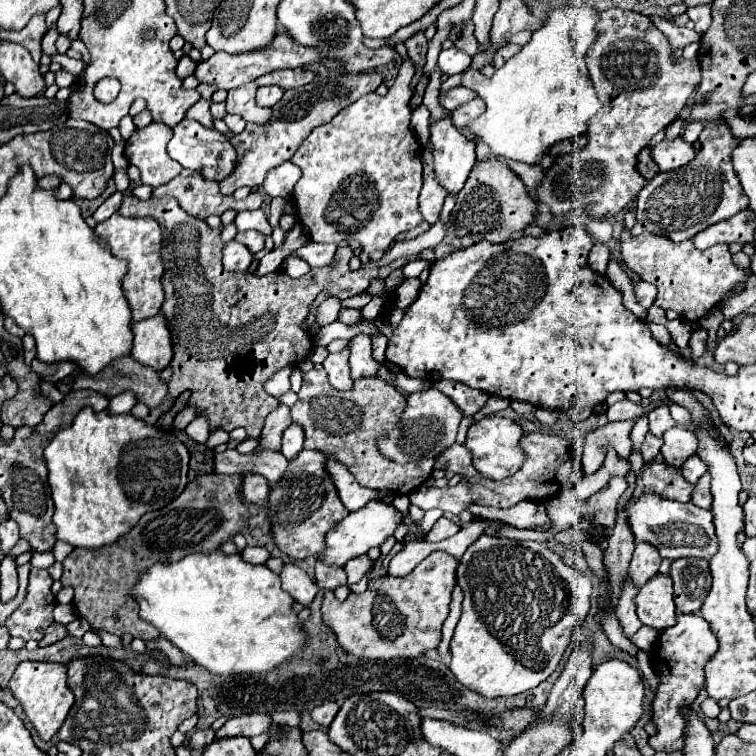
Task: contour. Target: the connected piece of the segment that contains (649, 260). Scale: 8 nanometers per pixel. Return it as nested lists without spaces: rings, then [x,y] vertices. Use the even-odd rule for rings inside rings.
[[[622,229],[620,249],[624,263],[638,273],[640,279],[656,285],[658,295],[654,305],[672,309],[690,323],[698,323],[706,317],[714,307],[718,307],[724,295],[746,279],[746,273],[732,263],[728,245],[714,245],[706,251],[698,251],[690,239],[684,243],[674,243],[666,235],[652,235],[648,231],[632,237],[628,229]]]

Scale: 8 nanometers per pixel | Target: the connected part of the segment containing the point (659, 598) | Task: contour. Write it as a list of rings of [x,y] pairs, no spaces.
[[[662,573],[654,575],[636,595],[636,613],[640,621],[658,631],[672,627],[676,623],[676,607],[672,593],[672,577]]]

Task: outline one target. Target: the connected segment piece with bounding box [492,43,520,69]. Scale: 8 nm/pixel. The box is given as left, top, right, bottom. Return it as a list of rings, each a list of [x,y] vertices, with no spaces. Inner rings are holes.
[[[508,43],[508,45],[504,45],[498,53],[496,53],[496,57],[494,57],[494,69],[500,69],[514,53],[518,53],[520,51],[520,45],[514,45],[514,43]]]

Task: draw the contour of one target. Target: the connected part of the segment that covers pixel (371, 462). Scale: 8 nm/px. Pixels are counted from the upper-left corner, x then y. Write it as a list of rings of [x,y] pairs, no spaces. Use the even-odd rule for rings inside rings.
[[[312,369],[304,375],[298,401],[290,409],[292,421],[304,429],[304,449],[334,453],[356,477],[362,487],[388,489],[398,495],[408,495],[418,489],[424,479],[432,475],[434,461],[418,459],[396,463],[384,457],[378,449],[378,437],[392,431],[406,409],[406,397],[384,379],[358,379],[350,391],[336,391],[330,387],[324,369]]]

